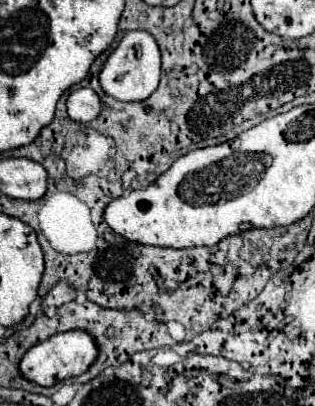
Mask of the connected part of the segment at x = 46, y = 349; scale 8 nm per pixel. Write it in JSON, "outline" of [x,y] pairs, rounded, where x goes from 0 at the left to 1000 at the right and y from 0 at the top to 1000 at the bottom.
{"outline":[[[232,810],[232,815],[181,820],[156,835],[143,835],[137,845],[98,855],[79,869],[79,879],[67,884],[60,909],[79,933],[92,933],[117,948],[137,948],[137,953],[162,953],[200,933],[270,919],[270,909],[283,909],[283,899],[302,884],[308,884],[308,850],[295,850],[295,830],[283,830],[283,820],[270,820],[257,810]]]}

